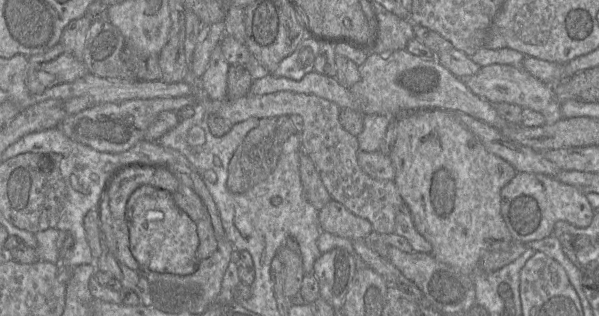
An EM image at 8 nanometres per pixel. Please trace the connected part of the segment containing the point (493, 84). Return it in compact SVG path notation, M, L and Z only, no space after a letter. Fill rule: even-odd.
M492 64L481 67L480 70L466 78L460 78L466 86L477 96L487 100L493 105L498 103L516 104L523 109L540 112L547 125L563 119L561 112L562 103L558 100L553 85L542 82L527 72L522 66Z

